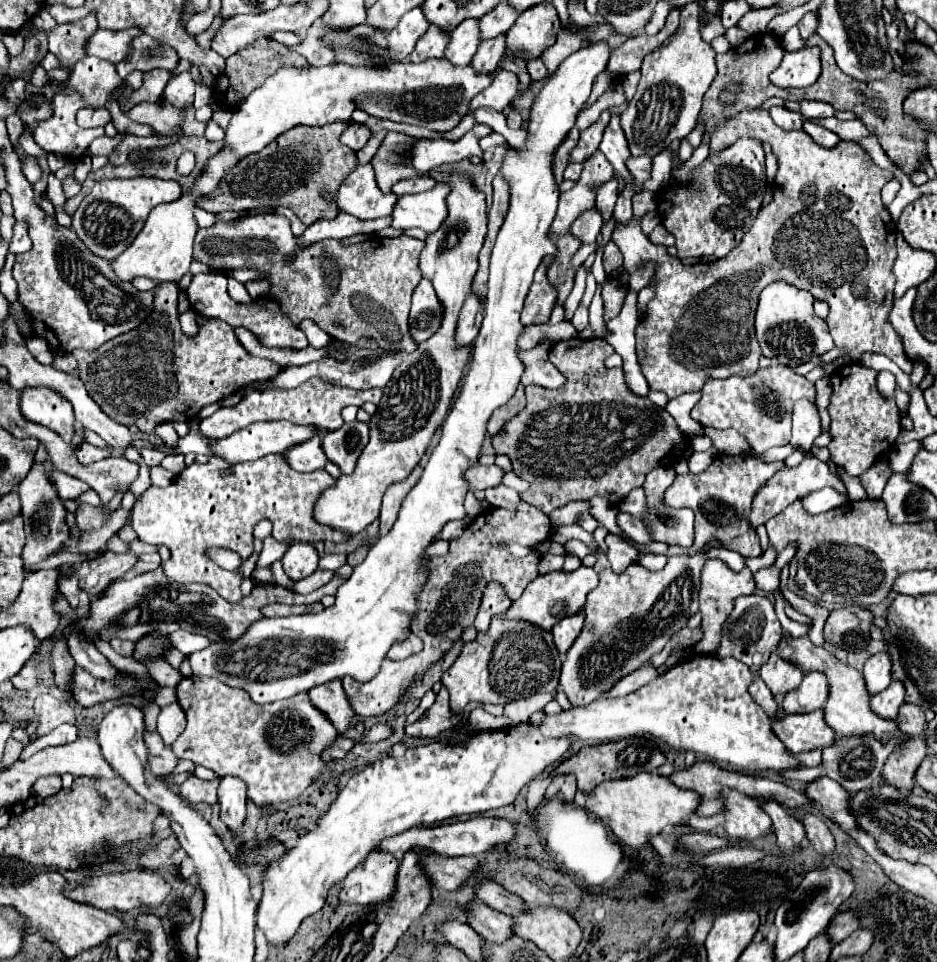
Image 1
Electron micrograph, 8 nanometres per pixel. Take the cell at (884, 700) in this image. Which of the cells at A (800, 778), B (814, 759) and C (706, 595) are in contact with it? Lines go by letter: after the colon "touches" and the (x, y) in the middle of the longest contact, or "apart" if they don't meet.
A: apart
B: apart
C: apart

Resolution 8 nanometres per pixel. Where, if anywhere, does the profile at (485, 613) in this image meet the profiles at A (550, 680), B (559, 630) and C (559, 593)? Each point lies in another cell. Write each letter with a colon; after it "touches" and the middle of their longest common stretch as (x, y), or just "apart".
A: touches (490, 622)
B: apart
C: touches (508, 608)

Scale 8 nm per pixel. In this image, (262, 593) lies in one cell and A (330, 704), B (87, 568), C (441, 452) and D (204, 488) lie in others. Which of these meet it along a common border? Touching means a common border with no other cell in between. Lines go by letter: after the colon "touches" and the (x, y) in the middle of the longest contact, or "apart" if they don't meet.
A: apart
B: touches (106, 588)
C: touches (237, 637)
D: touches (206, 585)

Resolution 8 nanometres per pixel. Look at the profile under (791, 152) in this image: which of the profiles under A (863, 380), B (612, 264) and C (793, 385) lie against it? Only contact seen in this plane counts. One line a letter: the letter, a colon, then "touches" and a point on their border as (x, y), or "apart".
A: touches (849, 363)
B: touches (620, 252)
C: touches (727, 377)

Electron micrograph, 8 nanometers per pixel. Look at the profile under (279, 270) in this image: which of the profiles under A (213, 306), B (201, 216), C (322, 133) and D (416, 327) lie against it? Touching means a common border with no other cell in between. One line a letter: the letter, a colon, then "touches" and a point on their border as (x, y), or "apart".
A: touches (283, 311)
B: touches (208, 226)
C: touches (257, 211)
D: touches (409, 313)

